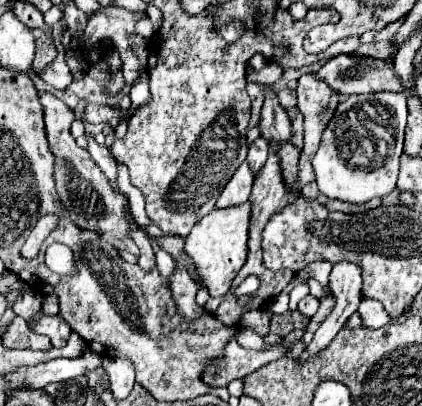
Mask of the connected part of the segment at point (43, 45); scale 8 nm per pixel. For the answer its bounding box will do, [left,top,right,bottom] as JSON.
[34,42,56,72]

